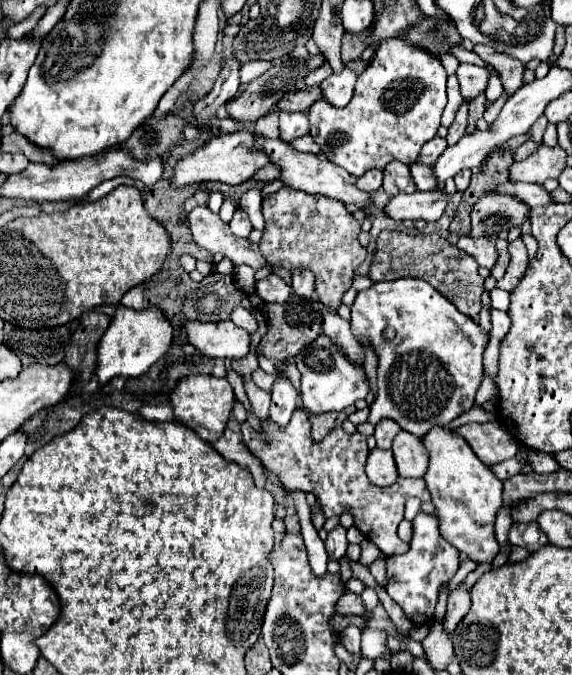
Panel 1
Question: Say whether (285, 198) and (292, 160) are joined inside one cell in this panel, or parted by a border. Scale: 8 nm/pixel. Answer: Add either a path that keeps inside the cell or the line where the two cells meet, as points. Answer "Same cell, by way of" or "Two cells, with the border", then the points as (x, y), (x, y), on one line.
Two cells, with the border (285, 187), (296, 188), (298, 191), (309, 194), (334, 198), (350, 209)

